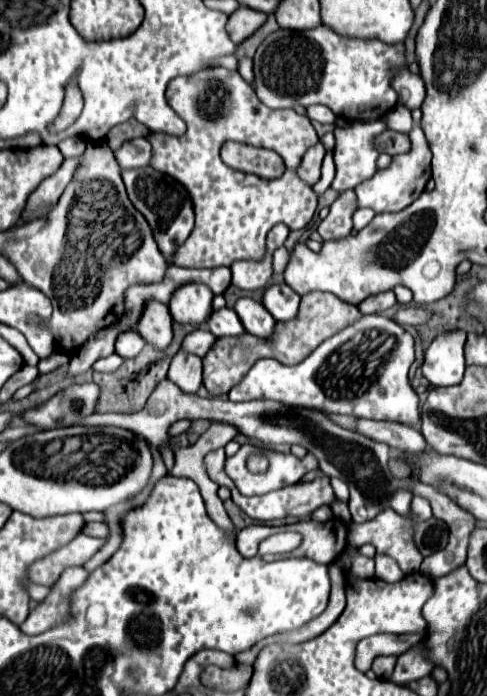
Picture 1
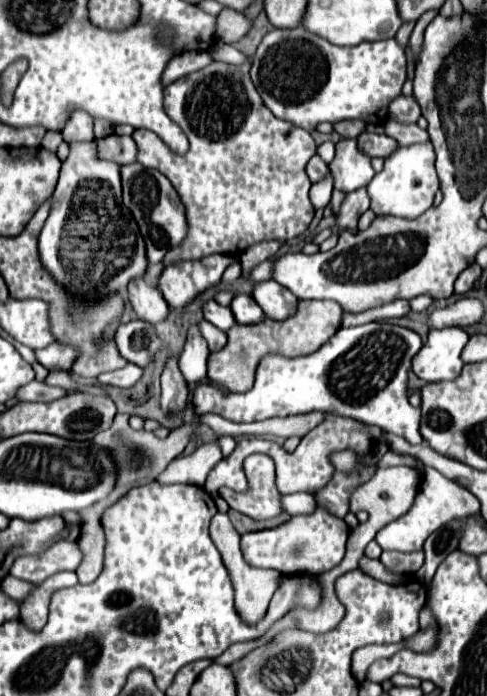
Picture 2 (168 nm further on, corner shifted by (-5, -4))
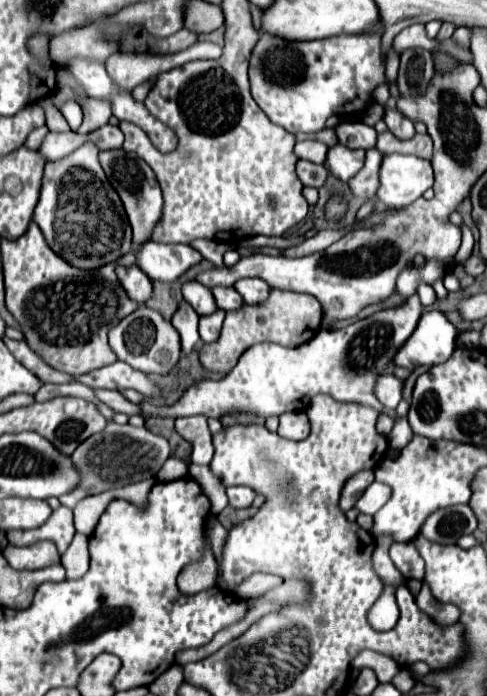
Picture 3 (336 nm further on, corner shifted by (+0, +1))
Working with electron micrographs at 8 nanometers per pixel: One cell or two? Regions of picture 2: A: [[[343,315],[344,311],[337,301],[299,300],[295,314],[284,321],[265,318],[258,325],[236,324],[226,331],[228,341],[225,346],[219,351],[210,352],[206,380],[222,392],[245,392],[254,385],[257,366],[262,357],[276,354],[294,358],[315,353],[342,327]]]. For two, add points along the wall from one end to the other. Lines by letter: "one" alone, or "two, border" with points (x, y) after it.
A: one

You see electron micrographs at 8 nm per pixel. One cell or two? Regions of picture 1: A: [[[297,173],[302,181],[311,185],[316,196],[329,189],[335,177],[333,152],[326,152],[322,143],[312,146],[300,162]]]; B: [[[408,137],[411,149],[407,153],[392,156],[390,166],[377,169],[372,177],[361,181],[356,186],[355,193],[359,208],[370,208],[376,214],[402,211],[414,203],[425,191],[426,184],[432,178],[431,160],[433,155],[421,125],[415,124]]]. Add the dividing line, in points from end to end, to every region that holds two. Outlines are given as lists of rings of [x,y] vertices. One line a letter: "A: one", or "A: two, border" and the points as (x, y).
A: two, border (327, 152), (323, 156), (320, 165), (320, 175), (311, 186)
B: one

